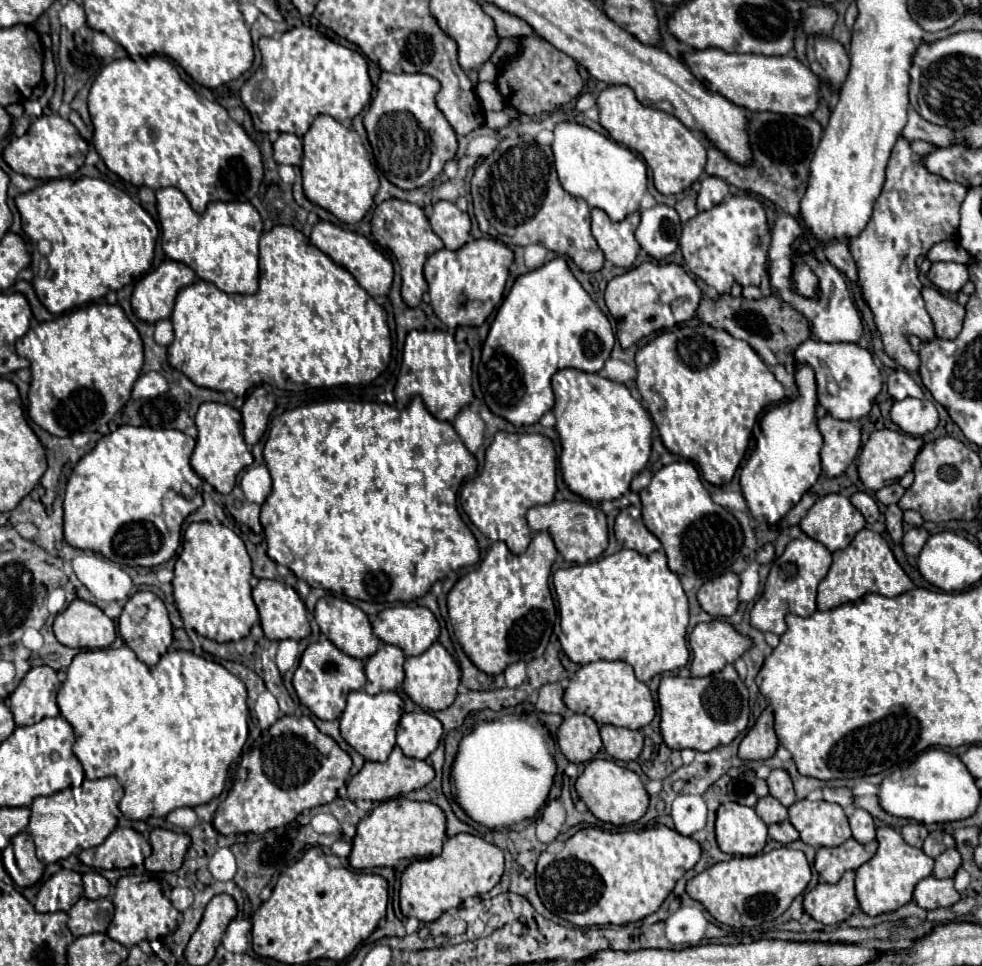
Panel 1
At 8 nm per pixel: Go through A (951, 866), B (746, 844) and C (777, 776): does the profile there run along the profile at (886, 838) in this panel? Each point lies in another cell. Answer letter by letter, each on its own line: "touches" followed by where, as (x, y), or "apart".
A: touches (933, 866)
B: apart
C: apart

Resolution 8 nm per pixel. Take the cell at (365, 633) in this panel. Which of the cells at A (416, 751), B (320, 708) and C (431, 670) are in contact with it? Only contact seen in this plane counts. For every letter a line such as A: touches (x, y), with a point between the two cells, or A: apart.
A: apart
B: touches (341, 650)
C: apart

